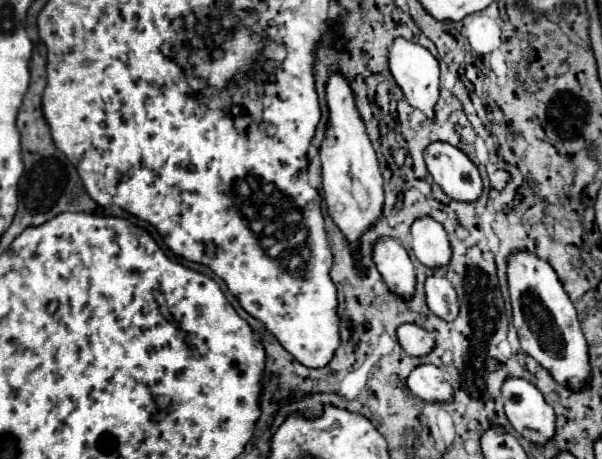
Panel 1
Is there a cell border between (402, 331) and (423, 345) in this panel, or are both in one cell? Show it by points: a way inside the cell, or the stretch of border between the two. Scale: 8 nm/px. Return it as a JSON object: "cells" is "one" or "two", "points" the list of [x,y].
{"cells":"one","points":[[412,341]]}

